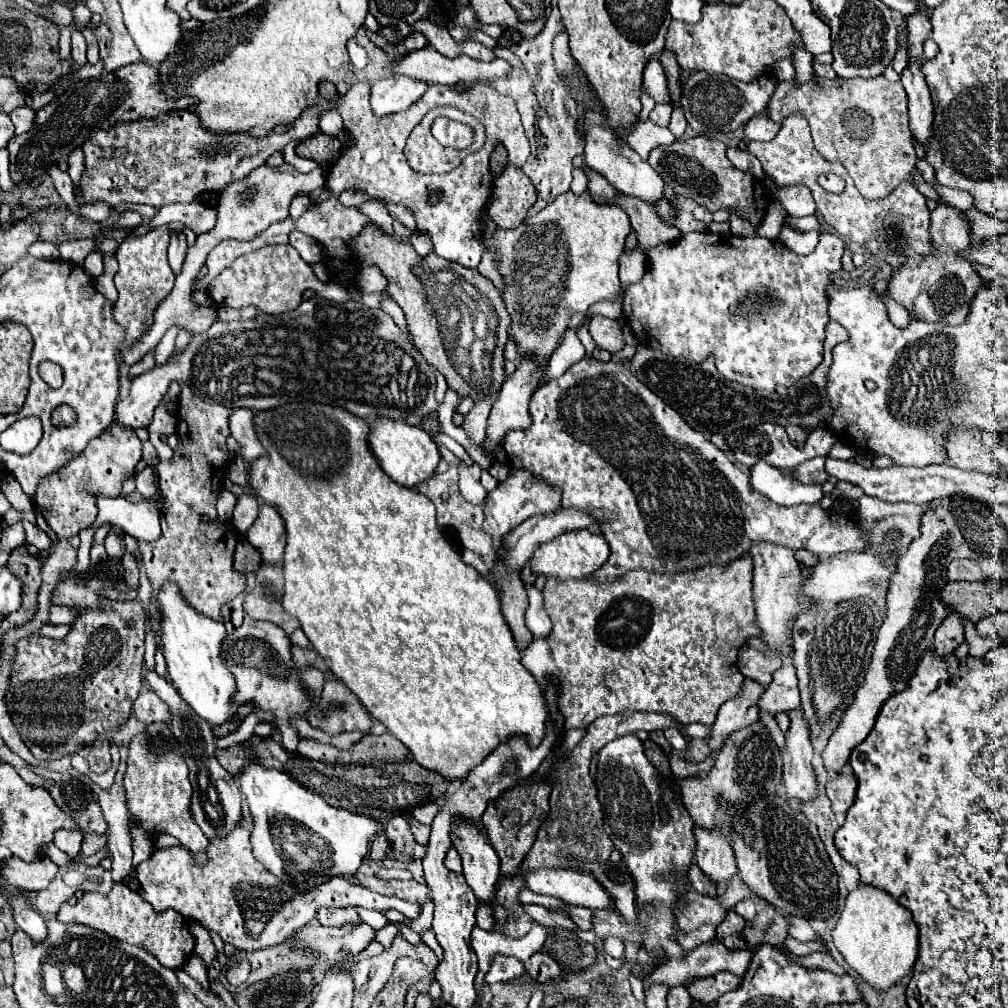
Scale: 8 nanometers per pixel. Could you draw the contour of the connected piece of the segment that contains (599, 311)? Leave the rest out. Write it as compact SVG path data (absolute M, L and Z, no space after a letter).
M620 295L616 301L602 301L602 303L596 303L590 311L588 311L588 317L594 317L594 315L606 315L610 319L618 319L622 315L622 297Z

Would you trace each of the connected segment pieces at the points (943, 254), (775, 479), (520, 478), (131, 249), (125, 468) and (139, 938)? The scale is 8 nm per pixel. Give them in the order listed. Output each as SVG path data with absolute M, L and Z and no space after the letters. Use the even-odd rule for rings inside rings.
M938 205L930 215L930 243L934 245L934 253L928 253L926 257L922 257L922 263L904 265L902 269L898 269L894 273L894 277L888 285L890 297L894 301L902 303L912 315L916 315L922 321L942 321L942 323L950 323L950 325L960 325L966 319L966 313L970 311L970 301L982 283L978 273L970 267L970 261L966 261L966 257L962 257L962 251L966 251L970 247L968 229L970 229L968 223L964 221L962 215L958 215L956 209L952 209L948 205Z
M758 461L752 467L750 483L756 491L766 495L778 505L798 505L798 503L818 503L824 493L820 485L802 485L790 477L788 471Z
M512 469L508 473L508 479L498 483L498 487L488 493L488 497L484 501L486 519L484 519L482 529L486 533L490 533L494 537L494 541L498 541L498 537L504 537L506 533L510 533L510 529L514 529L514 525L520 525L528 517L560 509L558 501L560 501L558 489L550 489L550 485L546 485L546 481L538 481L538 477L534 477L534 473Z
M160 225L156 229L150 229L146 235L140 237L128 237L120 243L116 259L118 259L118 273L114 277L116 289L118 289L118 299L114 303L114 321L126 329L126 347L132 347L142 333L150 329L154 323L154 309L168 297L174 285L174 273L168 265L166 249L170 241L170 229L168 225ZM156 235L156 237L154 237ZM134 255L134 261L132 261Z
M112 423L100 437L92 439L86 445L86 449L70 461L70 465L64 465L62 469L58 469L58 473L44 477L42 485L38 485L34 501L44 509L44 517L50 529L60 539L70 539L72 535L78 535L78 531L90 527L98 515L94 493L118 497L124 479L134 471L134 465L140 461L140 457L142 457L142 441L134 433L134 429ZM84 507L86 507L86 523L82 521Z
M114 883L108 895L84 893L84 897L76 905L64 903L58 911L58 921L66 925L82 923L92 929L100 929L118 941L144 947L152 955L156 955L162 965L170 969L182 967L194 951L194 937L186 925L186 919L178 911L166 909L162 913L154 913L150 903L142 901L142 897L128 889L124 883Z

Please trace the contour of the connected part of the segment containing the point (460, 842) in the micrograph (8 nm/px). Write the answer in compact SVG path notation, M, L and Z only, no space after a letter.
M458 821L458 829L454 829L454 833L452 833L452 845L460 853L460 857L462 857L464 877L466 877L468 885L472 887L476 899L492 903L492 907L494 907L494 919L500 925L504 925L506 923L506 911L496 903L496 887L494 887L496 881L498 881L498 877L500 877L500 861L496 857L494 847L488 841L488 837L484 833L480 833L476 825L466 825L466 821Z

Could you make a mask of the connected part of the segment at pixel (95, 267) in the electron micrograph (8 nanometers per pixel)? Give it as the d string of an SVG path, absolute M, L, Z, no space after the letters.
M92 251L86 261L84 261L84 269L92 275L92 277L98 277L102 275L102 253L100 251Z

